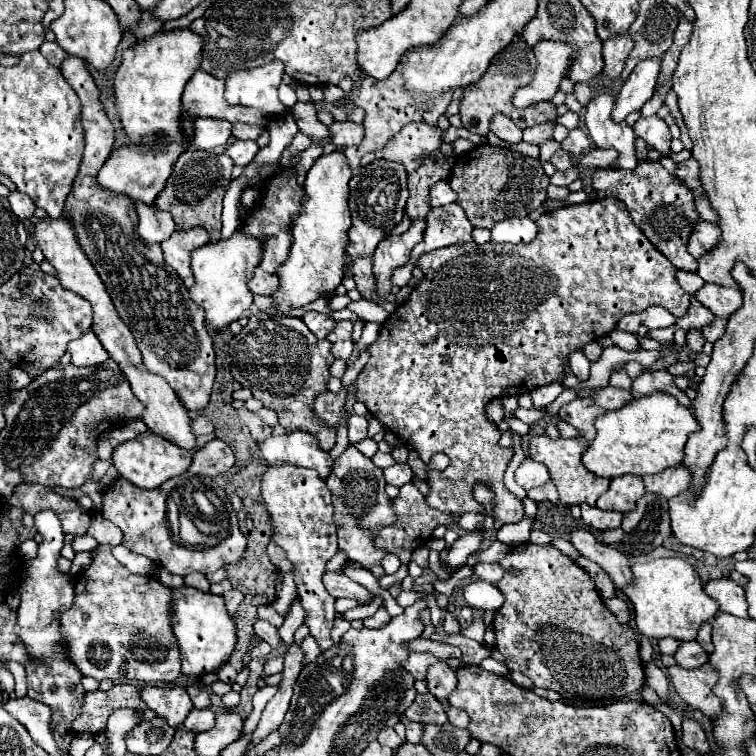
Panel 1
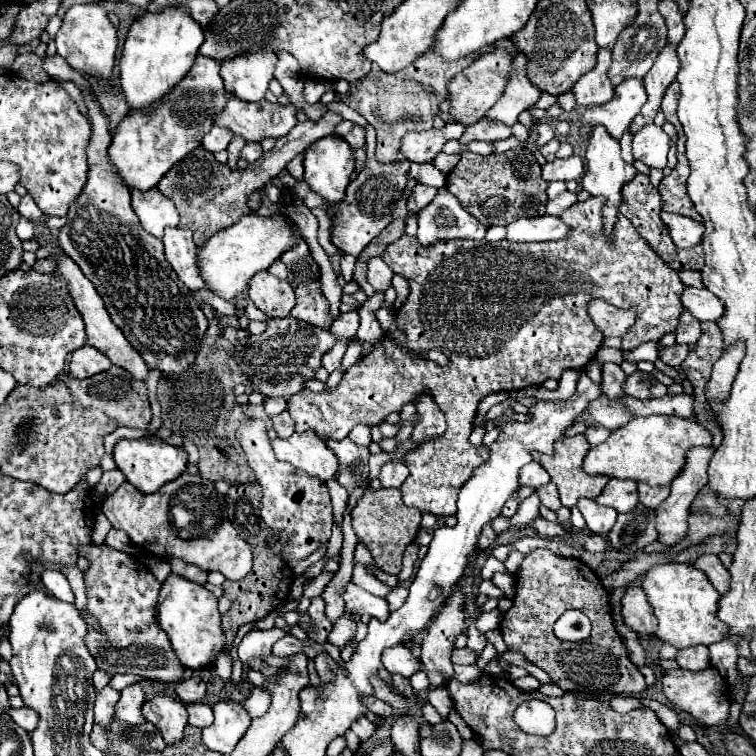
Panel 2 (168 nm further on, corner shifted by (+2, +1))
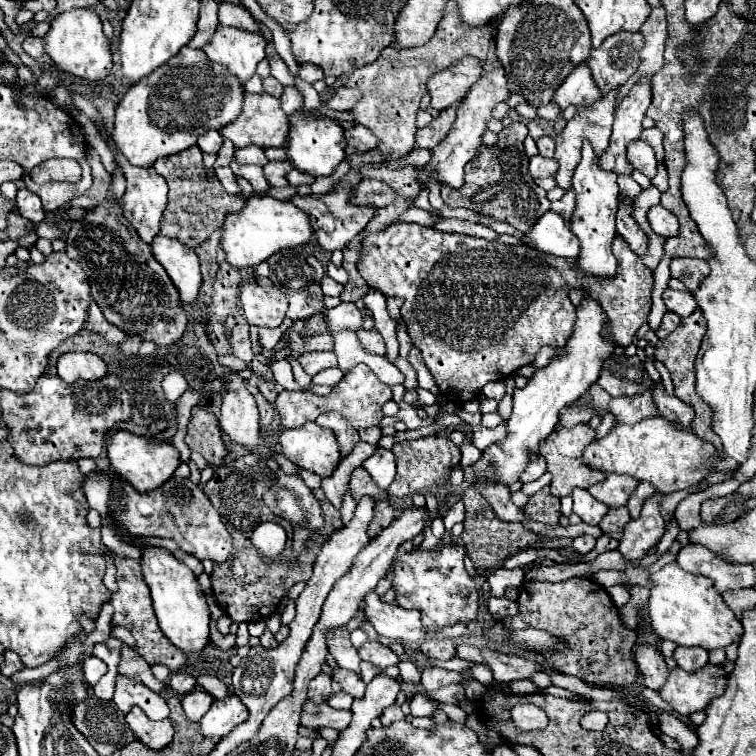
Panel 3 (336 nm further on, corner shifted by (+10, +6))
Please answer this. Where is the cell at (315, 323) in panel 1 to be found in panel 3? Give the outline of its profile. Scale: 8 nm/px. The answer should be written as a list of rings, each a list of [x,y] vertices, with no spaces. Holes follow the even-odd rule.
[[[282,249],[268,259],[268,265],[270,265],[270,281],[286,293],[286,299],[290,303],[290,307],[288,307],[290,319],[294,319],[294,321],[308,319],[314,313],[324,311],[324,295],[322,295],[322,287],[320,287],[324,269],[314,255],[308,255],[302,249],[288,249],[288,251]]]

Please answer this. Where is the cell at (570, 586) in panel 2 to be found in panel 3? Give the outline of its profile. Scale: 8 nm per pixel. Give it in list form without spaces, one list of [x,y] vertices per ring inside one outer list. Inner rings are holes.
[[[574,577],[562,583],[528,581],[520,587],[518,605],[520,615],[508,617],[504,621],[506,629],[536,627],[554,633],[556,637],[566,637],[566,641],[574,641],[574,649],[570,649],[570,653],[546,657],[548,665],[556,671],[574,675],[594,687],[630,687],[634,683],[638,675],[634,663],[636,631],[628,629],[620,621],[618,607],[612,603],[606,589],[596,581],[584,577]]]

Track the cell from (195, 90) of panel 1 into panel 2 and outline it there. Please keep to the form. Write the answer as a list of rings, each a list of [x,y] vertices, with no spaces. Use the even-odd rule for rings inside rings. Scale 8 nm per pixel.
[[[230,98],[228,104],[214,116],[214,122],[230,128],[234,134],[244,136],[248,142],[260,142],[266,136],[280,138],[286,136],[296,126],[298,108],[288,104],[270,104],[262,102],[242,102],[238,98]]]

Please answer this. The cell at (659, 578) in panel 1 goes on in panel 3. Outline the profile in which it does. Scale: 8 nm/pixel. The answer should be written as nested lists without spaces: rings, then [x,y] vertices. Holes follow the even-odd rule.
[[[672,561],[664,569],[652,573],[650,579],[654,585],[650,587],[648,617],[652,631],[660,639],[670,639],[684,647],[702,647],[706,651],[724,649],[742,639],[742,623],[724,603],[722,595],[714,589],[714,581],[708,577],[692,575]]]

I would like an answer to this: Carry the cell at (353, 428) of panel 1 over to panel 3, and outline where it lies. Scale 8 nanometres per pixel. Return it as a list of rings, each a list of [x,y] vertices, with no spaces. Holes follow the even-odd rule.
[[[368,427],[368,429],[360,429],[360,441],[366,441],[366,443],[372,443],[372,445],[378,445],[380,437],[382,437],[382,429],[380,427]]]

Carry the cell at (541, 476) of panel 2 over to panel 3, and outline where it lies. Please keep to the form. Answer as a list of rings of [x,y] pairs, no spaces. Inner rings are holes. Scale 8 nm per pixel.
[[[536,457],[534,461],[530,461],[530,463],[526,465],[524,473],[520,475],[520,481],[522,481],[522,483],[530,483],[530,481],[538,479],[538,477],[544,475],[544,473],[546,473],[546,463],[544,463],[542,457]]]

